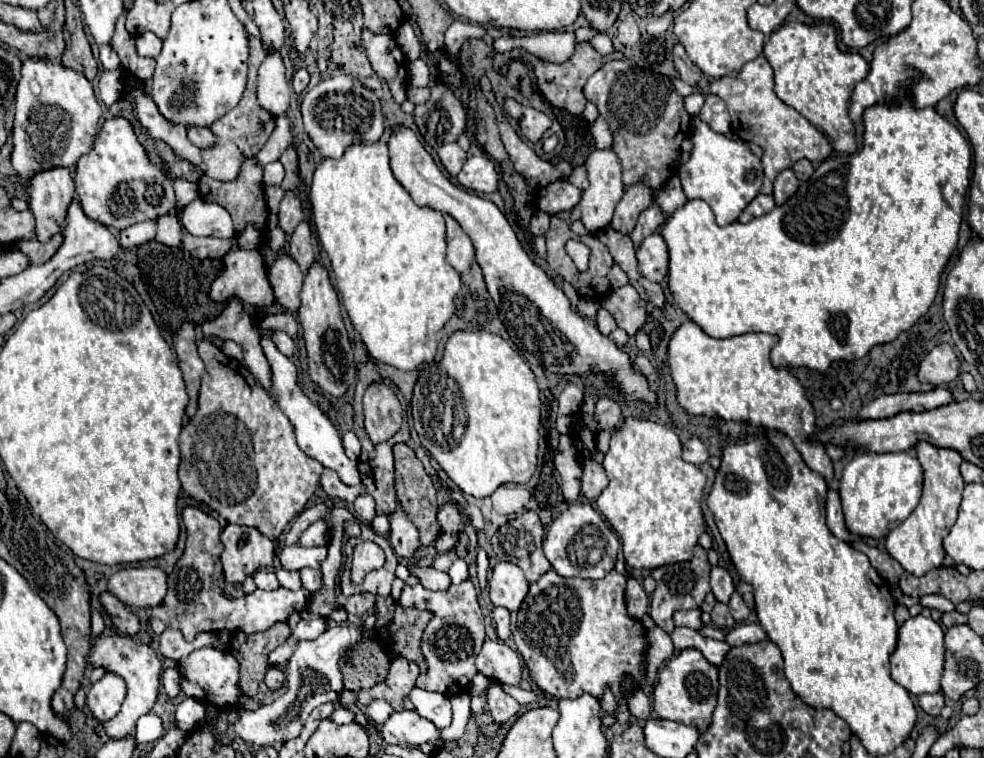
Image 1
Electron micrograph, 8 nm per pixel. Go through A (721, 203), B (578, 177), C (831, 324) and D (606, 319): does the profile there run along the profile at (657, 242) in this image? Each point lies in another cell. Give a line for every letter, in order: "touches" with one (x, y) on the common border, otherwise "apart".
A: apart
B: apart
C: touches (667, 251)
D: apart

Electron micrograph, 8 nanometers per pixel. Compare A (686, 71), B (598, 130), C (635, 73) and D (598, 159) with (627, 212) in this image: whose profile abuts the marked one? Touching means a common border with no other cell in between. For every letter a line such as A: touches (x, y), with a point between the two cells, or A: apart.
A: apart
B: apart
C: touches (642, 183)
D: touches (615, 207)

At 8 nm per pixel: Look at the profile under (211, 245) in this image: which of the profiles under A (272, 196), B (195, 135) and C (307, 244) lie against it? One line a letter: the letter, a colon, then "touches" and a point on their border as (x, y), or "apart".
A: apart
B: apart
C: apart

